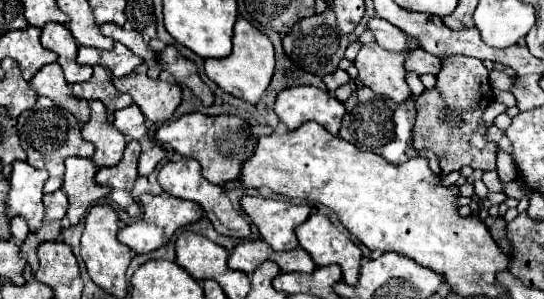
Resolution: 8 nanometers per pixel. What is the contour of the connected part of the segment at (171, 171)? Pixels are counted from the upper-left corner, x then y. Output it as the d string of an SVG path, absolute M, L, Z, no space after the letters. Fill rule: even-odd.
M182 157L180 161L172 161L172 163L166 163L160 171L158 171L158 183L160 187L170 193L172 197L180 197L180 199L188 199L188 201L194 201L198 205L202 205L202 209L206 211L208 219L212 221L214 229L222 235L228 235L228 237L236 237L236 239L248 239L250 237L250 221L246 219L246 215L238 213L230 199L226 197L224 189L220 185L214 185L210 181L204 181L202 173L200 173L200 163L192 157Z

